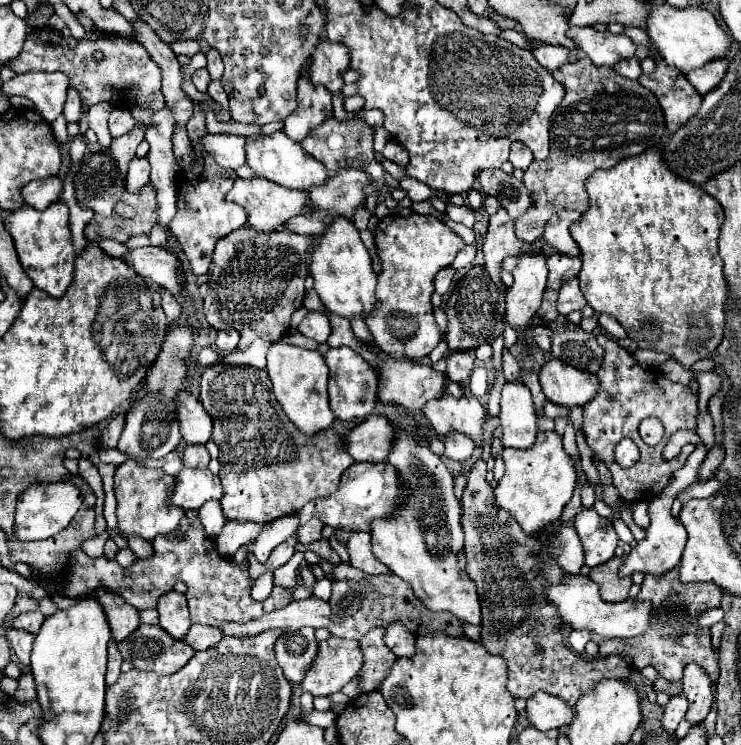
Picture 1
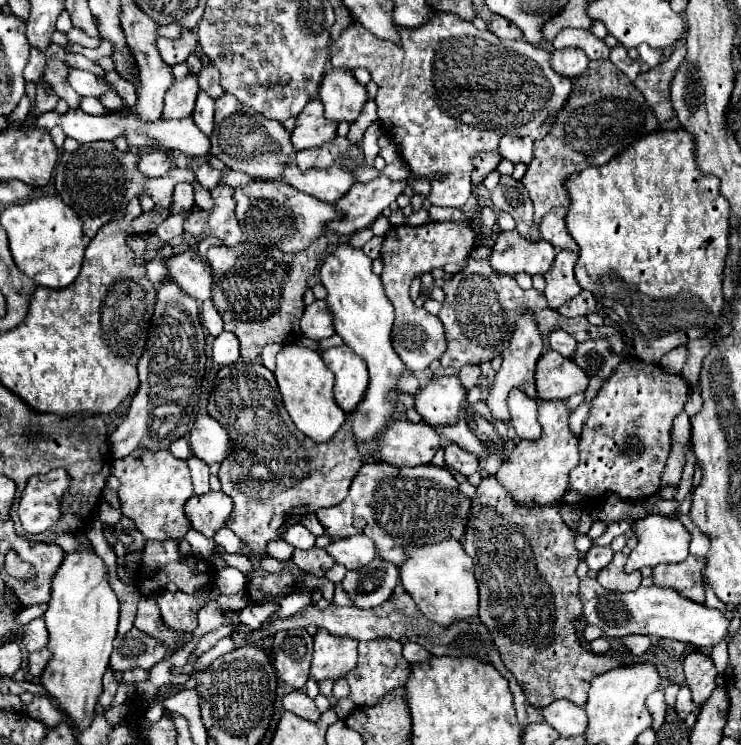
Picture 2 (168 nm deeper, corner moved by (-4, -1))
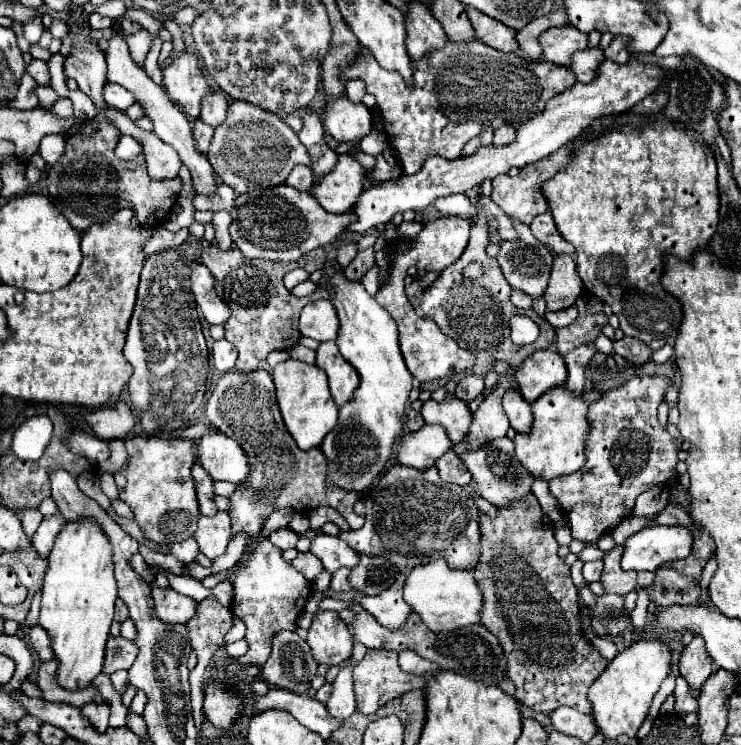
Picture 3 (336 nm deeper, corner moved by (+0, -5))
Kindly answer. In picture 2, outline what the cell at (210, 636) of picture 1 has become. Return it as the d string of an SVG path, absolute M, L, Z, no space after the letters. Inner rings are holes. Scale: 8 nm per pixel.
M141 596L141 600L139 600L139 610L137 610L137 616L135 616L133 626L139 628L139 630L143 630L143 632L149 634L149 636L161 640L161 642L167 642L167 644L173 644L173 646L179 646L179 648L181 648L185 642L191 640L191 633L175 632L175 630L167 628L167 626L161 622L159 608L157 608L153 596Z

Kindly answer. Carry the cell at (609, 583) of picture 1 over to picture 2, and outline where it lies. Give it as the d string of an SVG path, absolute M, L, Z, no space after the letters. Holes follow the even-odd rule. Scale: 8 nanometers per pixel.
M615 552L613 560L599 572L597 580L603 588L615 592L631 592L641 586L641 572L625 572L627 556L623 552Z

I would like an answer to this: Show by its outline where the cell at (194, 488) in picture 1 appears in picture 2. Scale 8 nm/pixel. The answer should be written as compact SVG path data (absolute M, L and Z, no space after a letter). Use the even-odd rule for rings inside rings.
M209 492L203 496L193 496L185 506L191 526L207 538L213 538L219 528L225 526L233 512L233 502L223 492Z

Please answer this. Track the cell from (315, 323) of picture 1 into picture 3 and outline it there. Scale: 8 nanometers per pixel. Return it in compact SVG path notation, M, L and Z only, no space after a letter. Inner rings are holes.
M315 300L301 310L299 330L303 336L315 338L317 342L327 342L327 340L335 340L337 328L339 328L339 320L331 300Z

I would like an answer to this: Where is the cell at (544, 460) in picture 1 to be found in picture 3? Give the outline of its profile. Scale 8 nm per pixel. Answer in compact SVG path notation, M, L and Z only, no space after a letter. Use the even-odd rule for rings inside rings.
M553 388L541 396L541 400L531 404L533 408L533 428L529 434L515 436L515 454L517 460L527 468L531 478L553 480L565 474L577 472L585 462L585 436L589 432L587 422L587 404L583 402L583 394L575 394L567 388Z

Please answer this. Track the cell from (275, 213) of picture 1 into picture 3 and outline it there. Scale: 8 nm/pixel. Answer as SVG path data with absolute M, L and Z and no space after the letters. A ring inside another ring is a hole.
M279 184L265 190L253 190L247 194L239 194L235 198L235 206L231 212L231 238L235 246L243 252L245 258L263 258L263 260L283 260L295 262L303 254L311 252L313 248L327 246L337 240L337 236L355 220L353 214L331 214L317 204L317 200L309 192L299 192L287 184Z

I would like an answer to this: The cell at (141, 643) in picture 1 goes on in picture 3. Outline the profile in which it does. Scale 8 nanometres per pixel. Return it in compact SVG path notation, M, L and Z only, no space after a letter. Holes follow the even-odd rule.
M123 636L109 638L103 672L113 674L117 670L129 670L135 658L137 658L137 644L133 640L127 640Z

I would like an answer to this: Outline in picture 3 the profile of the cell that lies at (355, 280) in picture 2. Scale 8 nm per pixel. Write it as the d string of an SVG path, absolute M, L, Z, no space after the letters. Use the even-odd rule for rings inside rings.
M337 268L329 278L329 288L333 292L331 302L339 316L339 334L335 342L343 358L359 372L361 384L353 398L339 408L339 424L333 434L325 436L321 450L325 450L325 458L329 460L329 482L345 490L363 492L385 470L397 438L403 432L403 416L413 388L413 376L407 372L399 350L395 320L365 292L363 284L359 280L349 280L343 268Z

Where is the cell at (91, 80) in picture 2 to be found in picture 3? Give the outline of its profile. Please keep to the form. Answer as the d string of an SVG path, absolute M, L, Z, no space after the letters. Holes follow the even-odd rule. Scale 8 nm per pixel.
M105 84L105 88L103 88L103 98L105 98L105 102L109 104L109 106L113 106L113 108L119 108L119 110L125 110L125 108L129 108L135 100L133 100L133 94L131 92L127 92L123 86L119 86L119 84Z

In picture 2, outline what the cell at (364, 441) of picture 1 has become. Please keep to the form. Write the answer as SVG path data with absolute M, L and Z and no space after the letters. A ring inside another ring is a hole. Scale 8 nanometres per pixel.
M397 420L391 422L383 432L379 444L379 458L393 466L421 466L421 464L429 464L439 448L441 448L441 438L433 426L429 426L423 420L419 424L413 424L409 420Z

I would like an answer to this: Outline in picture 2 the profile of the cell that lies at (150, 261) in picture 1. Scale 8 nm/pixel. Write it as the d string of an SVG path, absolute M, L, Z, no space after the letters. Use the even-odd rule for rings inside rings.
M183 252L167 260L169 278L197 302L211 298L211 268L197 252Z

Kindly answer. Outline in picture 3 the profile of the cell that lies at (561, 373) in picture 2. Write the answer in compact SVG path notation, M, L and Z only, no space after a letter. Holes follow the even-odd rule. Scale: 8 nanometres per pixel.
M539 350L531 354L517 370L515 378L527 402L535 402L547 390L567 382L567 368L563 356L555 350Z

